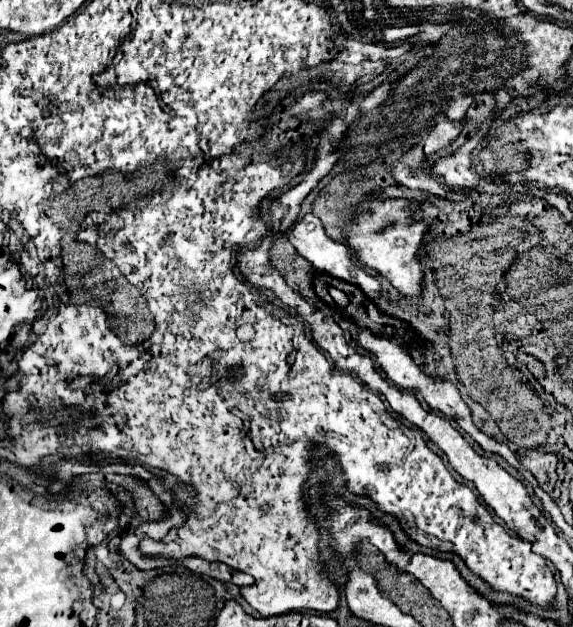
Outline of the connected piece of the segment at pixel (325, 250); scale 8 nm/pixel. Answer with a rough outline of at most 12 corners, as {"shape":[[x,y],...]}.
{"shape":[[313,213],[287,235],[317,271],[357,285],[371,301],[381,283]]}

